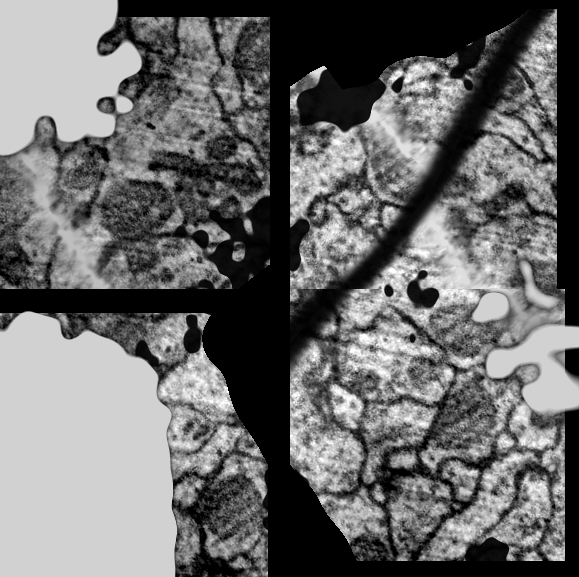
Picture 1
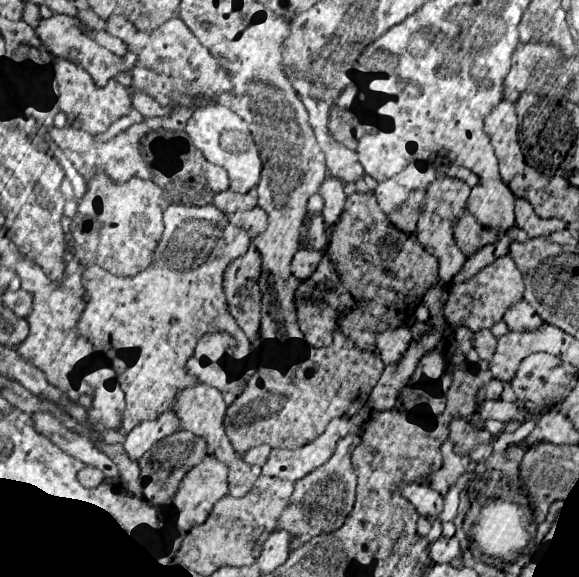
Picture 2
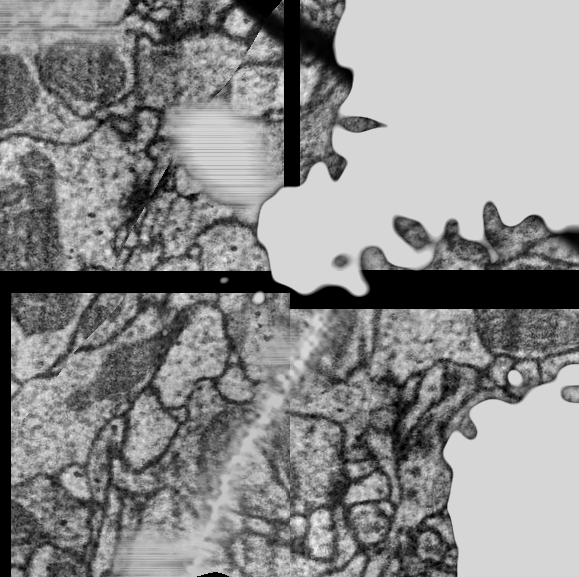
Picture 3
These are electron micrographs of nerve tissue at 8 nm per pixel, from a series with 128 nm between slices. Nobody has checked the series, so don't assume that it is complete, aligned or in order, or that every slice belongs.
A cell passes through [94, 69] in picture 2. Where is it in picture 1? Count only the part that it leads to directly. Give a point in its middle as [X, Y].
[460, 531]

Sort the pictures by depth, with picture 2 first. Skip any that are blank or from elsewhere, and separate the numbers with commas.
2, 1, 3

